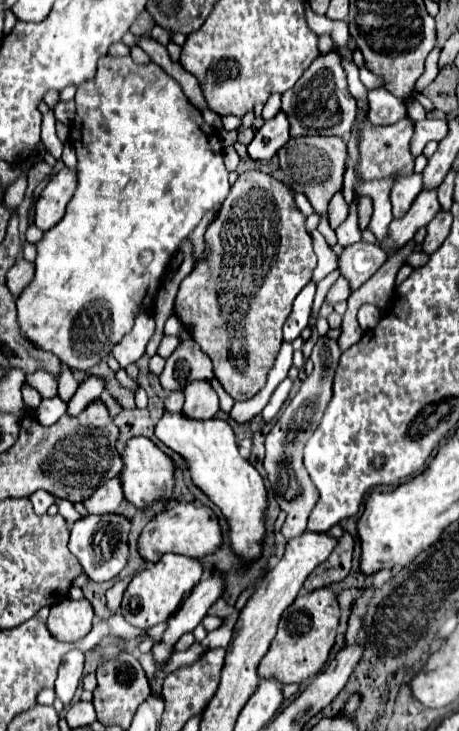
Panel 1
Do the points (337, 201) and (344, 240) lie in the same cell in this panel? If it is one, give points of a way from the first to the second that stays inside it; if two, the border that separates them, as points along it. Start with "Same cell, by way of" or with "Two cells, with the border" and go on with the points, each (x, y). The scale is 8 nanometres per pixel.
Two cells, with the border (336, 231), (344, 223), (344, 220), (346, 220), (346, 218), (349, 216), (350, 208)

